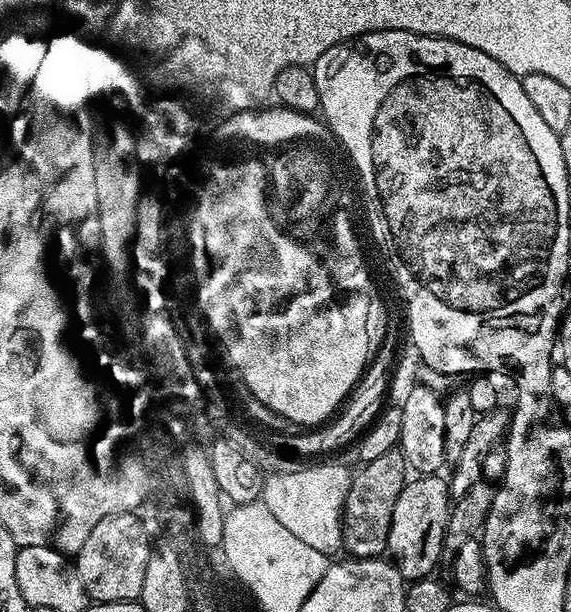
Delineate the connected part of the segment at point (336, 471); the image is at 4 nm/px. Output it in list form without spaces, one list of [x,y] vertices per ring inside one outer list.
[[[308,465],[289,473],[276,473],[264,482],[262,502],[283,527],[307,546],[327,555],[341,552],[344,540],[342,518],[344,500],[352,482],[352,473],[344,465]]]

